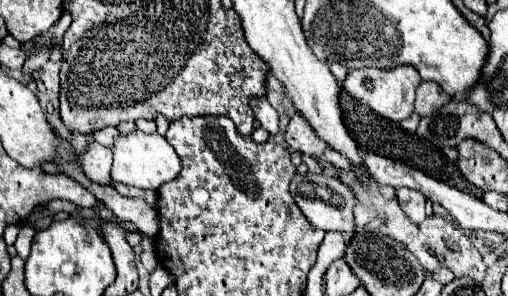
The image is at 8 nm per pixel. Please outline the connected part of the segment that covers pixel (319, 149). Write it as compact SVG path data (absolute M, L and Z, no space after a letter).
M295 113L287 125L285 143L289 151L307 157L321 157L327 151L327 143L315 137L315 131L311 131L311 125L307 125L307 119L301 117L299 113Z

